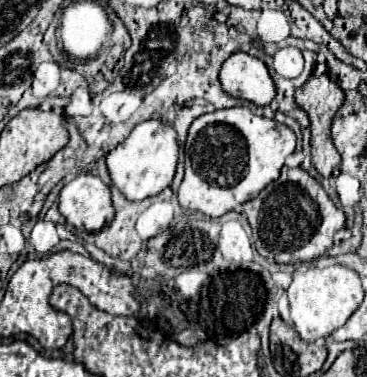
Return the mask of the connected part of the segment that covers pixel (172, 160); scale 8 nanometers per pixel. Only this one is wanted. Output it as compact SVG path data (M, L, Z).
M162 120L140 122L130 136L106 156L106 164L112 184L122 190L126 198L144 200L154 196L172 184L178 164L178 134L172 124Z

